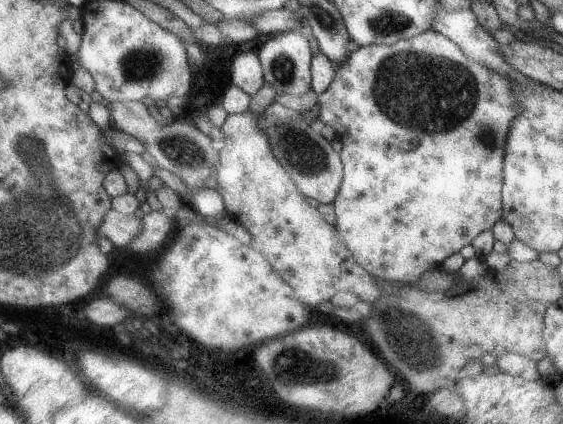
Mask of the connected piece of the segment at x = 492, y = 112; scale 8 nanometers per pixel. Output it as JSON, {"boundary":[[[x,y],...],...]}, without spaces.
{"boundary":[[[433,29],[421,32],[417,37],[401,40],[393,45],[375,44],[354,47],[347,59],[336,69],[333,83],[318,95],[320,119],[324,125],[331,125],[336,137],[342,142],[340,158],[344,165],[344,178],[336,201],[335,229],[354,260],[372,276],[385,281],[399,281],[412,285],[427,270],[442,267],[446,257],[460,252],[471,245],[480,233],[490,230],[502,218],[502,185],[507,134],[514,117],[520,112],[510,92],[510,81],[492,72],[483,64],[469,59],[461,48],[448,37]]]}

